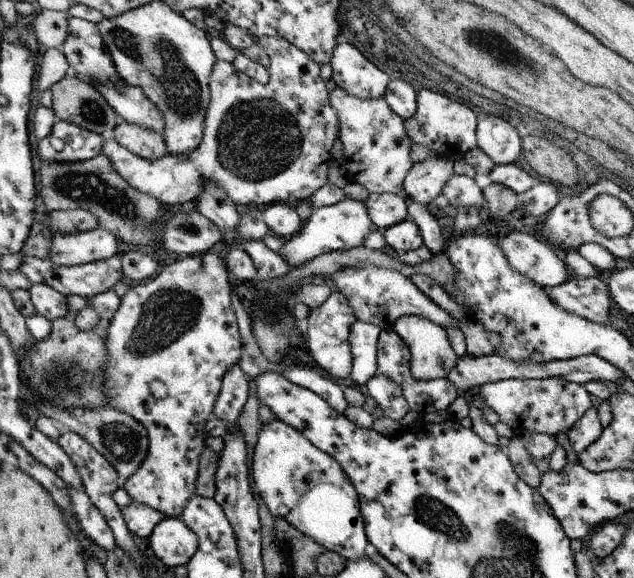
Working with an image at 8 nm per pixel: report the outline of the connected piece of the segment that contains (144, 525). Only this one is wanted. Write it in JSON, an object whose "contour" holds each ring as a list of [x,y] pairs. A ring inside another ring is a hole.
{"contour":[[[133,501],[130,505],[123,507],[123,518],[127,528],[133,537],[144,543],[149,535],[154,533],[154,529],[163,521],[164,513],[157,509],[152,509],[149,505]]]}

